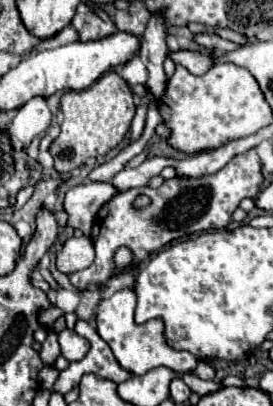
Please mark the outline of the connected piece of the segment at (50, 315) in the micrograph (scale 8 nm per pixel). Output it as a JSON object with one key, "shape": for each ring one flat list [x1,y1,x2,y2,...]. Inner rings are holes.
{"shape":[[52,305,52,307,48,307,48,309,40,309,40,311,38,311,38,323,44,325,44,327,54,327,54,321,56,321,58,317,62,317,62,315,64,315,64,311,58,309,56,305]]}

